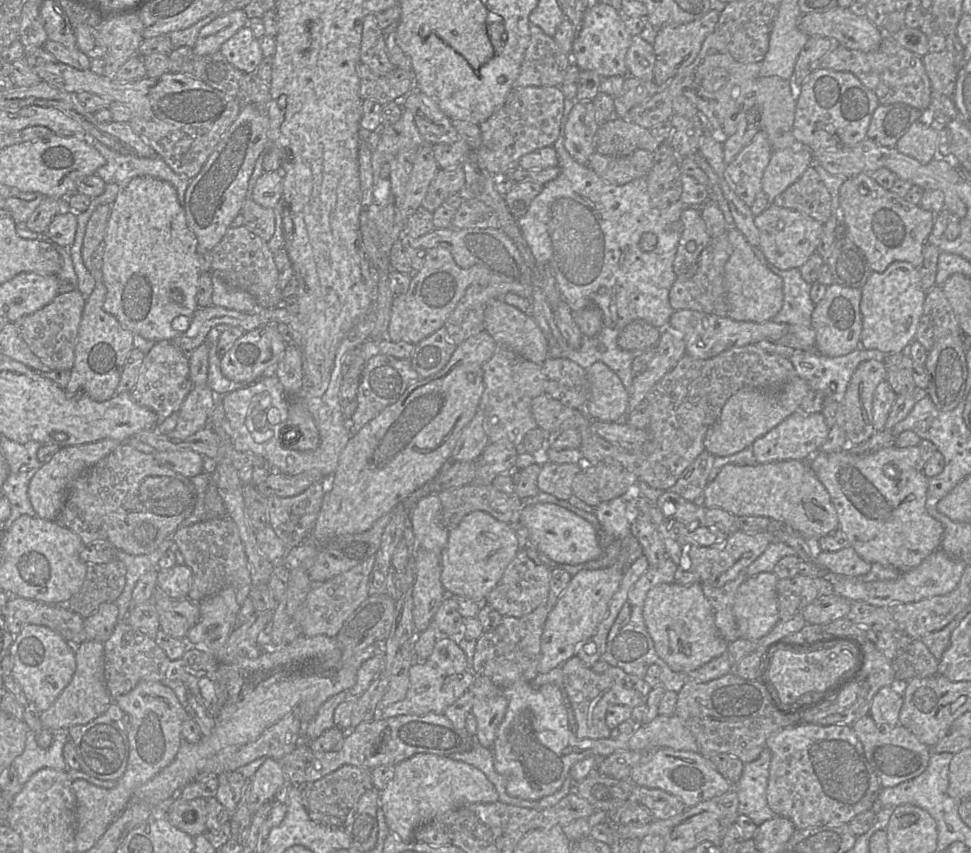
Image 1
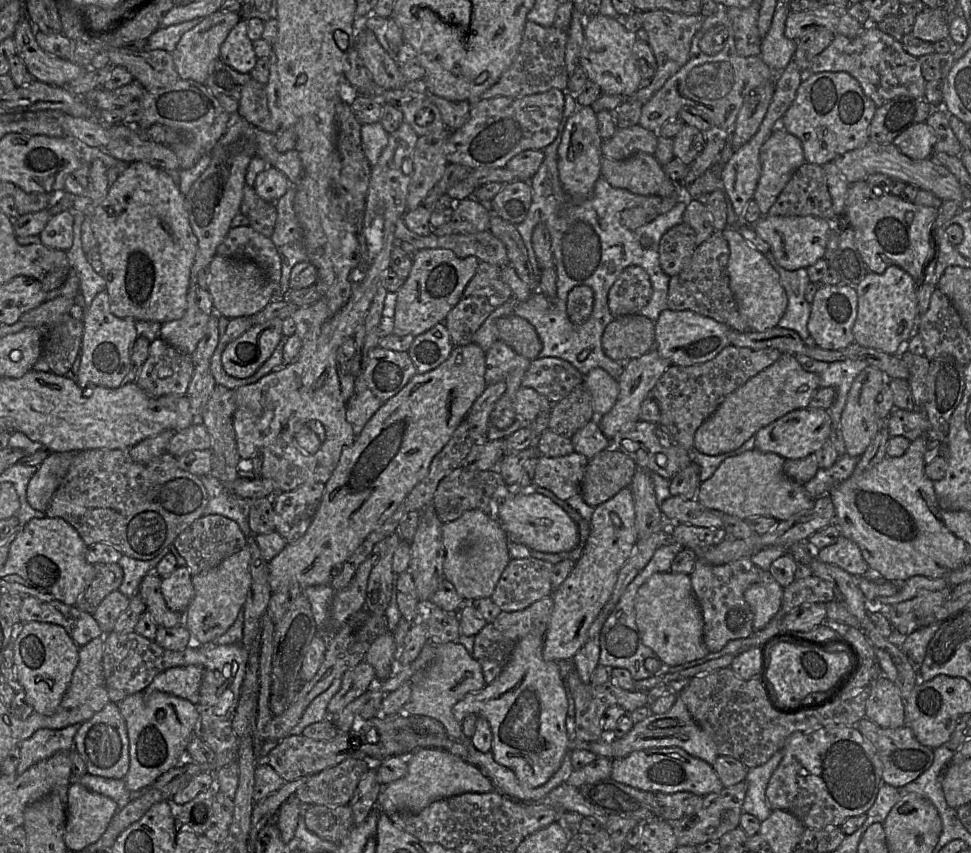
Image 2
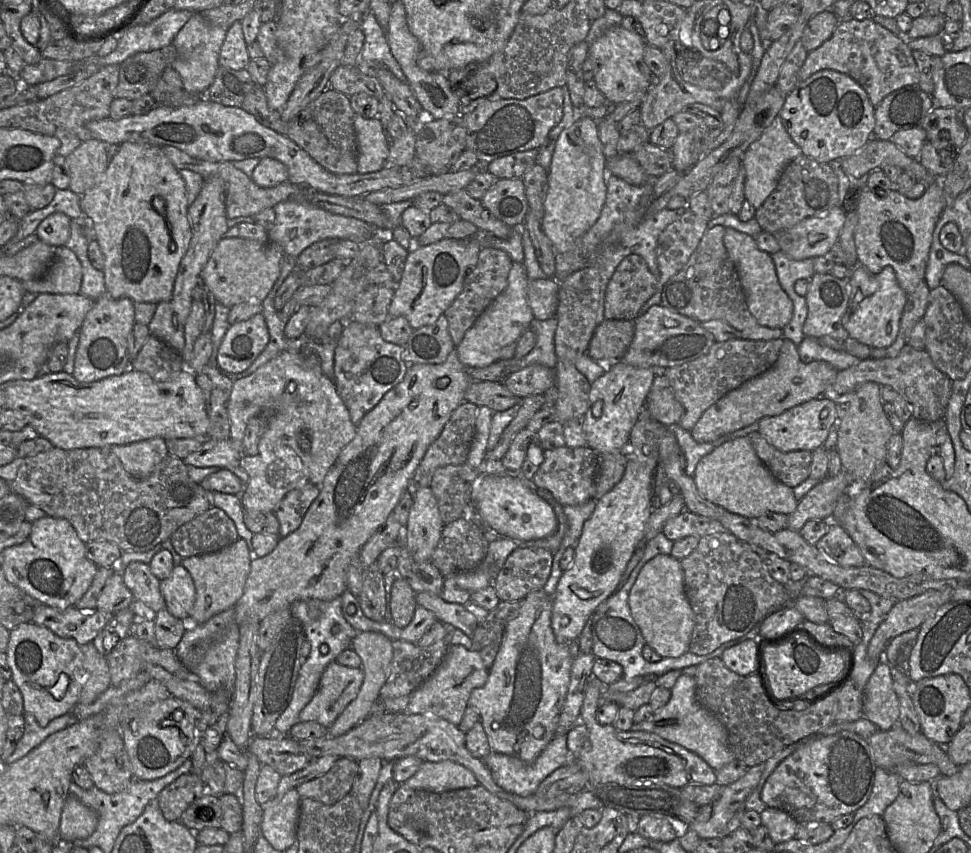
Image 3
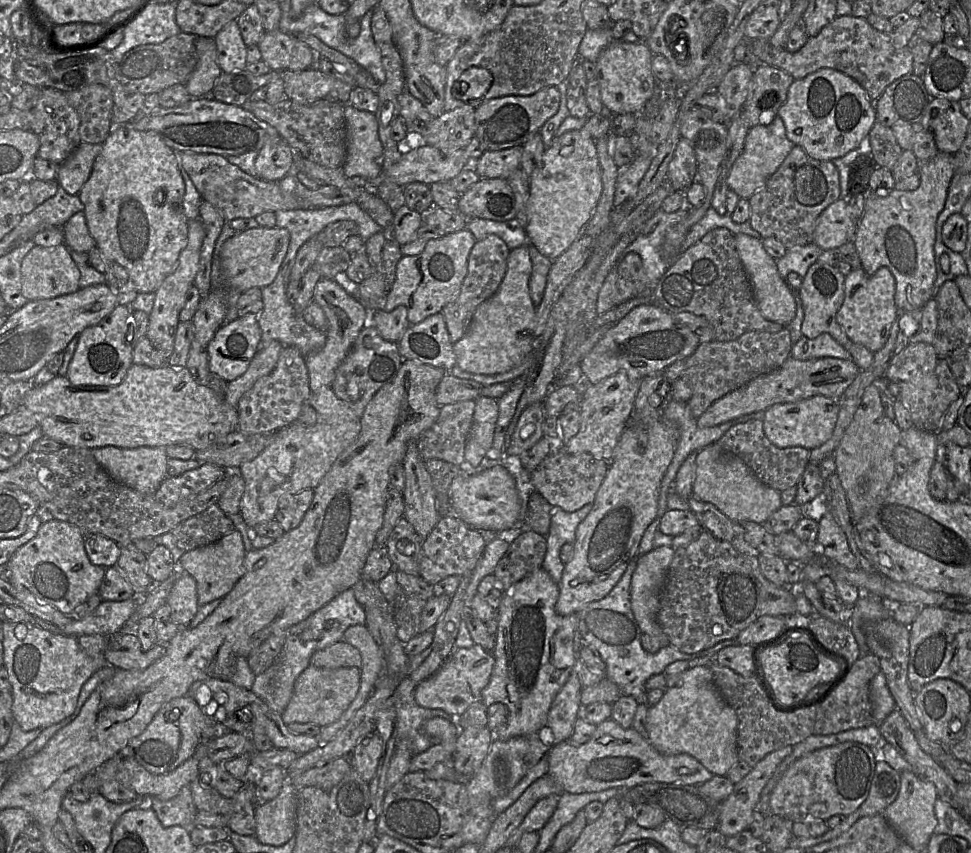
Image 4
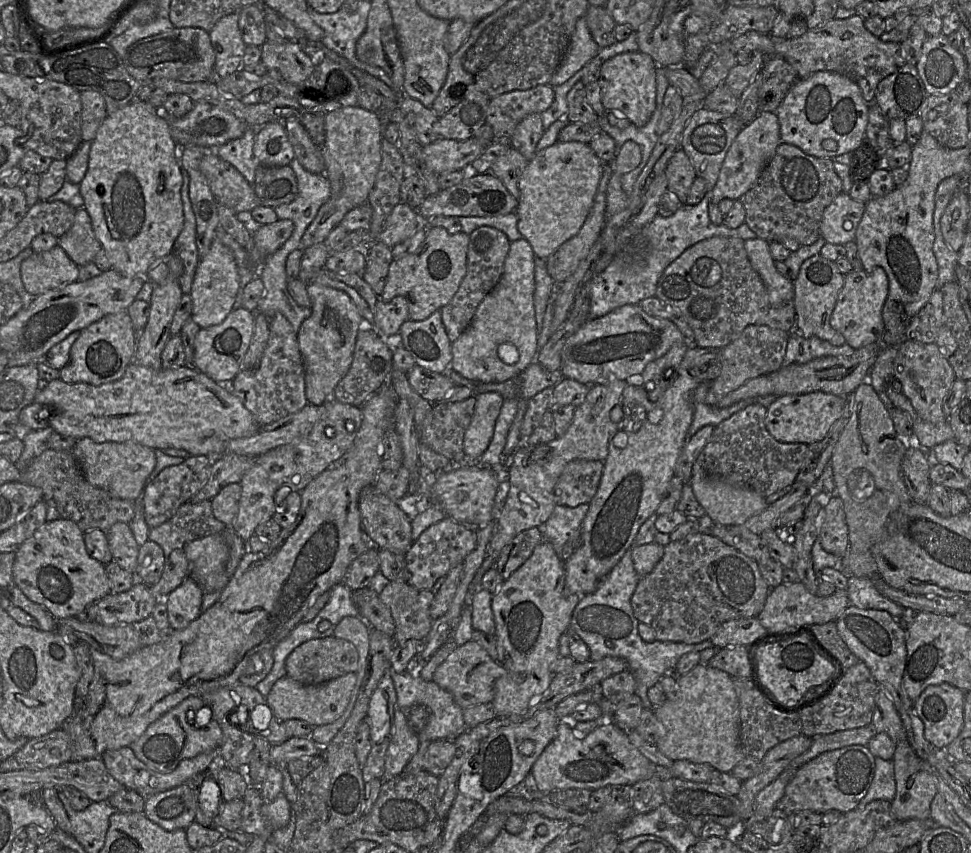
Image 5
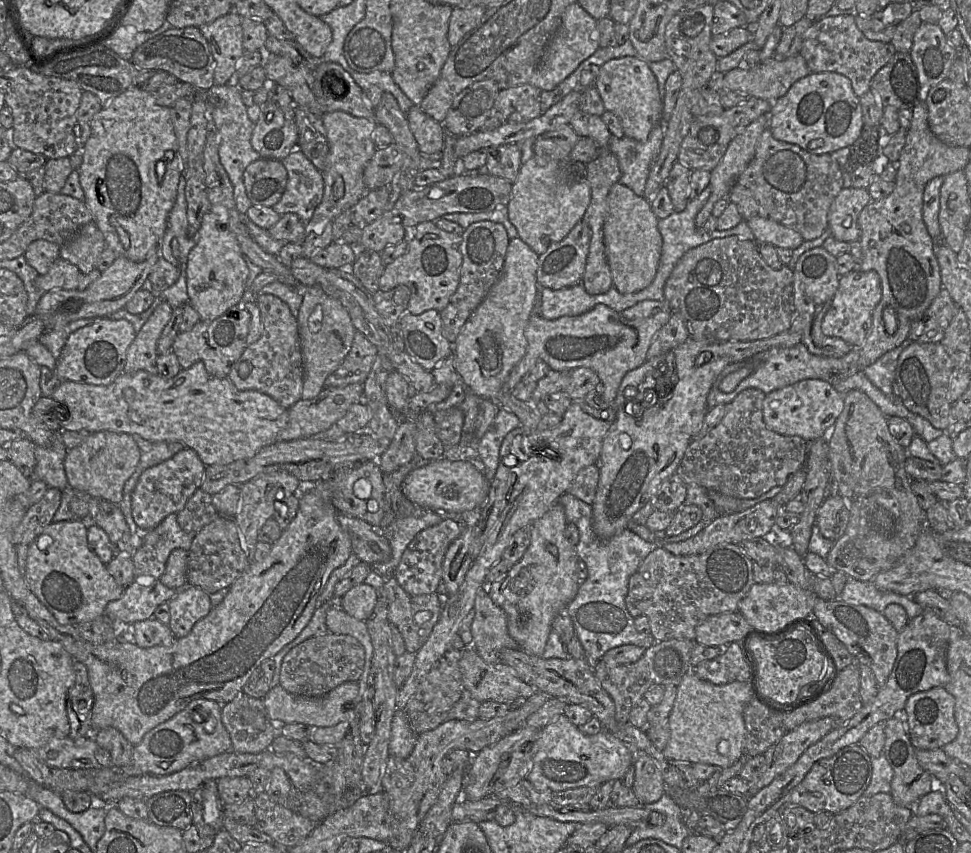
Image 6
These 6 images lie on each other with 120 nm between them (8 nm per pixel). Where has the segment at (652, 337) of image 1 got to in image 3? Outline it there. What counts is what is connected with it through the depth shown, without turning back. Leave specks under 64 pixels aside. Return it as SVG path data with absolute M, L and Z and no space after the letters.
M604 319L592 334L587 355L602 363L620 361L632 342L634 320Z

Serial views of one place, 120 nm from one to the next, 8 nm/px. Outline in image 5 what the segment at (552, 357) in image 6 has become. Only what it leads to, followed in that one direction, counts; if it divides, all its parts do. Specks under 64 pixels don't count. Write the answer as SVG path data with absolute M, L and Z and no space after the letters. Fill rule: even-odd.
M629 304L602 317L589 319L569 337L561 352L560 371L564 377L589 386L605 385L611 379L626 380L630 383L641 375L649 362L666 354L674 344L685 341L685 337L672 321L647 314L639 304ZM498 392L476 395L474 414L464 435L463 447L468 460L478 461L489 446L503 401Z

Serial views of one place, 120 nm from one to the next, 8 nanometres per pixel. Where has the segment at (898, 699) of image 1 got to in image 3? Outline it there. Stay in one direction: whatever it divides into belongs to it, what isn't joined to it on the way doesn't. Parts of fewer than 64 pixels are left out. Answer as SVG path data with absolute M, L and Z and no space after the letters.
M879 662L863 691L863 717L880 731L889 731L899 722L899 701L893 689L890 666Z

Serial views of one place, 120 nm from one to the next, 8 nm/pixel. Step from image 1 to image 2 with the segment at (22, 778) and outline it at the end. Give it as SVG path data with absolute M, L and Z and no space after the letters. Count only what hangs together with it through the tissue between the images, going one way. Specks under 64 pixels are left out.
M81 724L62 729L42 728L20 744L20 756L16 774L24 773L34 764L61 751L74 748L74 737Z

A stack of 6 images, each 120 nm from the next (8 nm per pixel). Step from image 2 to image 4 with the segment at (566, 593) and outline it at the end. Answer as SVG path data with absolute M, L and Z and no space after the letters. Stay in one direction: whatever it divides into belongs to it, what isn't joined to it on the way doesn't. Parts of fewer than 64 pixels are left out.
M663 417L661 420L642 420L642 422L638 422L641 424L643 428L647 430L648 433L648 442L647 445L641 448L638 444L637 433L636 430L632 427L626 426L616 447L613 450L612 457L609 461L607 474L598 489L594 502L592 504L592 509L586 518L578 525L576 529L576 539L573 544L573 552L572 559L565 565L564 572L562 574L562 579L559 583L559 598L555 606L556 613L561 616L570 615L573 613L580 612L587 604L599 601L606 597L610 591L614 588L614 586L621 579L622 575L627 569L627 566L631 560L636 560L638 548L640 545L640 541L643 537L643 534L647 527L657 518L657 509L658 509L658 499L660 492L661 481L666 473L668 466L670 465L675 450L677 448L678 440L679 440L679 430L677 426L672 423L663 421Z

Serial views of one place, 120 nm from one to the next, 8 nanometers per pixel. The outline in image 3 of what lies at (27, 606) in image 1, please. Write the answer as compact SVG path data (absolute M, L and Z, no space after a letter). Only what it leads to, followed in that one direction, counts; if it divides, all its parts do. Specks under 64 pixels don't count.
M35 604L33 610L33 623L49 628L62 638L72 638L79 645L92 642L114 616L99 610L85 612L76 607L60 610L45 604Z

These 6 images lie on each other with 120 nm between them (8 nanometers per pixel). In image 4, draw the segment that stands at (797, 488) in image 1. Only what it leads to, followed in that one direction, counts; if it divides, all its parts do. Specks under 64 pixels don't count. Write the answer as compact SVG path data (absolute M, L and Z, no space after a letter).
M713 443L698 451L692 494L703 502L713 504L728 518L740 524L746 521L763 524L783 506L781 492L762 483L741 458L724 452L718 443Z

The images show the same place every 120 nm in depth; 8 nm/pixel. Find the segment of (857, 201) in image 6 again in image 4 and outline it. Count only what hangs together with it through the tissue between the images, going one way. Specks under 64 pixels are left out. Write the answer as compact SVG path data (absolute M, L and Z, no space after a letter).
M839 199L824 209L816 219L812 243L821 250L830 250L853 242L857 223L849 203Z

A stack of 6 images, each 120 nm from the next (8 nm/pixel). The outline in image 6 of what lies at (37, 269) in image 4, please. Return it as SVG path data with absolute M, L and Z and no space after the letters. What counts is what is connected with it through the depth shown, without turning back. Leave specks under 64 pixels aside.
M59 257L48 273L36 278L35 285L45 293L56 289L75 290L78 288L81 274L75 265Z

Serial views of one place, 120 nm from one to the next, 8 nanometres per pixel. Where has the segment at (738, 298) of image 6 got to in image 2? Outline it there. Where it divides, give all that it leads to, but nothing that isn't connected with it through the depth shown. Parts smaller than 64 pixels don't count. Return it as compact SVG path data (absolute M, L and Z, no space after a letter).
M722 231L712 235L694 250L689 264L678 274L670 277L667 306L674 311L689 310L727 325L738 332L752 331L741 316L728 277L729 246Z

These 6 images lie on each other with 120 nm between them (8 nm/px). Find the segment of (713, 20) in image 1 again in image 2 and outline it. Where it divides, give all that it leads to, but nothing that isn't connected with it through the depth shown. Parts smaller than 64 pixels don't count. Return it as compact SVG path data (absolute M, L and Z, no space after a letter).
M659 9L652 11L637 11L640 13L642 27L648 34L648 44L653 51L657 62L657 70L651 79L642 81L633 95L628 96L645 104L658 90L660 90L665 82L677 73L689 60L691 41L695 33L701 28L704 22L704 15L684 15L674 13L668 10Z

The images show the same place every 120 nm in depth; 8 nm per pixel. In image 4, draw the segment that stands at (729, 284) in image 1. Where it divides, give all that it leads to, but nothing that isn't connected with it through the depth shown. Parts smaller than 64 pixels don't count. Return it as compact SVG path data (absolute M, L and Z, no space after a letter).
M737 234L734 236L734 240L737 253L748 276L760 313L765 319L785 327L796 315L796 303L786 282L778 273L776 260L765 251L760 238Z

